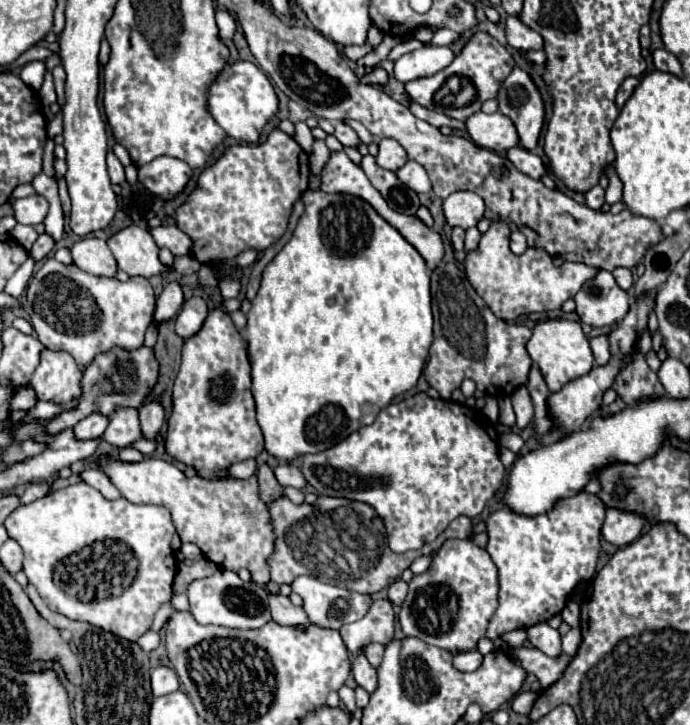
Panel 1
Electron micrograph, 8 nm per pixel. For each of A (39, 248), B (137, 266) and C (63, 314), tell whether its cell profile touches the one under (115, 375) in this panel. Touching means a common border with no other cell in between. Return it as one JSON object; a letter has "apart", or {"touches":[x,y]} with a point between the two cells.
{"A":"apart","B":"apart","C":{"touches":[111,351]}}

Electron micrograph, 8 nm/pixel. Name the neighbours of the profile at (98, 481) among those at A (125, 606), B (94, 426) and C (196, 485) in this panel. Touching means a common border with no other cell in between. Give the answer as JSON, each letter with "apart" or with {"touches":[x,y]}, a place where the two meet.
{"A":{"touches":[99,492]},"B":"apart","C":{"touches":[109,479]}}

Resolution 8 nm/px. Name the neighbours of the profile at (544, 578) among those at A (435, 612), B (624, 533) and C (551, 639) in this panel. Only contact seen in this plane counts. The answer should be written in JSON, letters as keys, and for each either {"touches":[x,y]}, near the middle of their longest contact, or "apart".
{"A":{"touches":[497,590]},"B":{"touches":[603,522]},"C":{"touches":[536,624]}}

